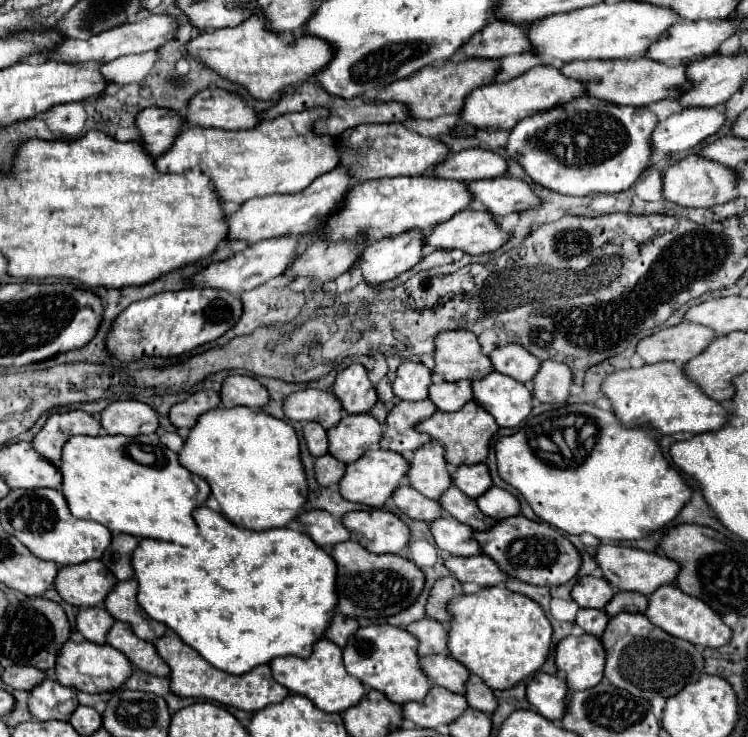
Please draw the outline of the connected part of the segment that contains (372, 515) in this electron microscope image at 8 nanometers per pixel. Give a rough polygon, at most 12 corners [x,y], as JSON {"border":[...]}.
{"border":[[387,510],[341,520],[375,554],[399,554],[409,526]]}

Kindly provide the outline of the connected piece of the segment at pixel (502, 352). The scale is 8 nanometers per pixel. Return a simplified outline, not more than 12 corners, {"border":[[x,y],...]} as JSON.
{"border":[[507,344],[489,354],[497,372],[529,382],[541,366],[527,348]]}

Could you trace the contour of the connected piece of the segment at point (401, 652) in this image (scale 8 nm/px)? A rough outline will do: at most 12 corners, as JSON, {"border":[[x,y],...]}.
{"border":[[391,624],[359,628],[349,674],[397,704],[425,698],[417,638]]}

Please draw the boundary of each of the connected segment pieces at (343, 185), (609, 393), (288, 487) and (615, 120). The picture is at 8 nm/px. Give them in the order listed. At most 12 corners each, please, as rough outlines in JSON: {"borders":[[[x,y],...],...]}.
{"borders":[[[339,168],[299,194],[253,198],[225,216],[227,240],[299,236],[339,210]],[[675,362],[613,372],[623,426],[713,432],[731,410]],[[201,414],[179,452],[223,514],[287,526],[307,502],[289,422]],[[579,96],[523,118],[505,152],[567,196],[617,194],[657,116]]]}

